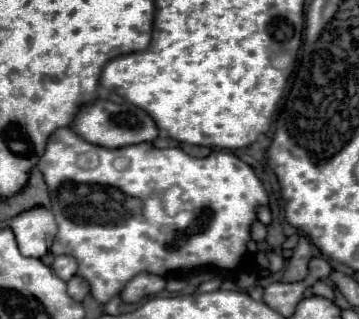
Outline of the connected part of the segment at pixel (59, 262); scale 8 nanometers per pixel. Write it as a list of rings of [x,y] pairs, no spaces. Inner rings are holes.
[[[59,255],[53,261],[53,269],[61,279],[69,281],[77,273],[77,261],[71,255]]]

